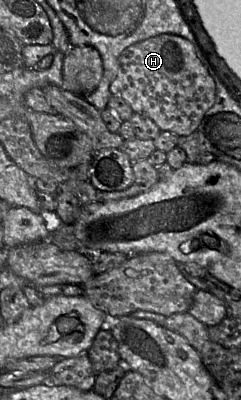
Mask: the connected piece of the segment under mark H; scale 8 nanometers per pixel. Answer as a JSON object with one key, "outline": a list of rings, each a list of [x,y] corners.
{"outline":[[[160,34],[135,43],[121,53],[118,62],[118,73],[110,84],[112,95],[123,98],[134,113],[151,119],[161,131],[170,131],[177,137],[194,133],[214,103],[213,79],[198,59],[194,45],[178,35]]]}

